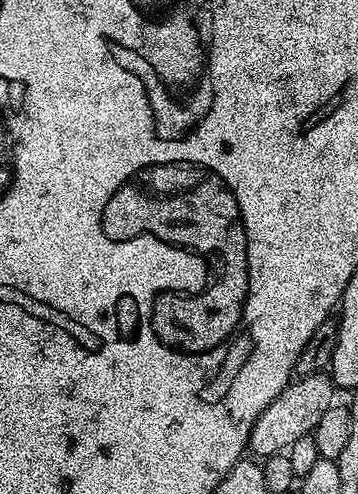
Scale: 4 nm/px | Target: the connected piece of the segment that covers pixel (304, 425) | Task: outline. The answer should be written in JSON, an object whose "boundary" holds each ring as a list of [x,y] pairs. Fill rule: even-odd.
{"boundary":[[[324,372],[306,374],[289,382],[288,387],[270,404],[270,408],[266,408],[262,416],[258,416],[248,437],[247,449],[251,453],[253,450],[257,454],[253,455],[260,460],[287,452],[290,444],[294,444],[294,440],[312,433],[318,420],[322,420],[326,408],[334,405],[332,390],[334,391],[334,383],[331,377]]]}

